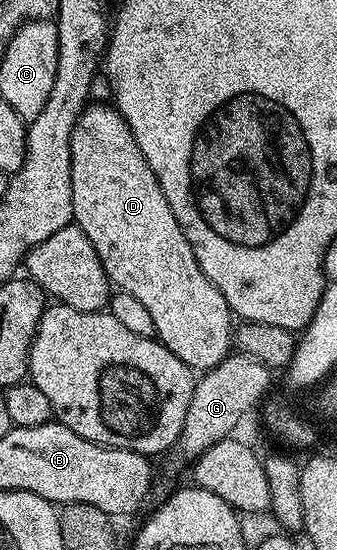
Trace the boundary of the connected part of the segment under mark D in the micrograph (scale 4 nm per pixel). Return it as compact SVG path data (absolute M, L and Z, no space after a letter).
M94 104L84 108L83 113L77 118L77 126L73 126L71 135L71 189L73 190L74 223L78 224L79 229L85 234L85 238L89 238L89 242L93 242L93 250L97 250L97 258L103 264L105 274L112 285L118 291L133 294L133 298L137 298L137 302L141 302L141 306L145 306L145 310L149 310L149 314L153 314L155 336L159 343L165 345L173 354L177 354L177 358L181 358L181 362L185 362L196 373L202 374L206 370L218 366L232 351L233 323L231 324L231 320L233 321L233 313L225 302L221 290L217 290L217 286L213 286L213 282L209 282L209 278L205 278L173 210L169 210L169 202L165 198L153 170L149 170L149 162L145 162L145 154L141 154L141 146L137 146L137 138L133 138L133 130L129 130L129 122L125 122L125 118L118 108L114 106L106 108L103 104Z

